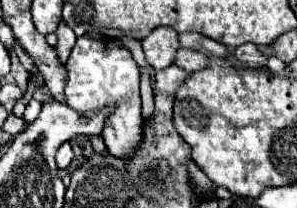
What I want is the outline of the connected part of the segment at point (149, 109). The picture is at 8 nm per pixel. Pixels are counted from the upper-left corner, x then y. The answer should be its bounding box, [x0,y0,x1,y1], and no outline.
[140,69,154,119]

